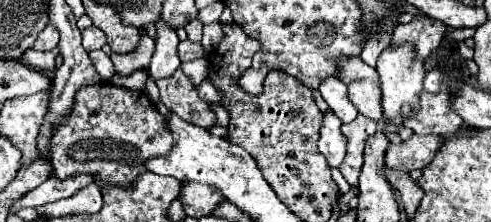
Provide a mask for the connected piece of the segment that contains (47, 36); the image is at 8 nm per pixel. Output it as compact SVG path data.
M47 25L45 31L37 37L33 49L35 49L35 51L53 51L53 49L57 47L57 43L59 43L59 33L57 33L57 29L53 29L51 25Z

